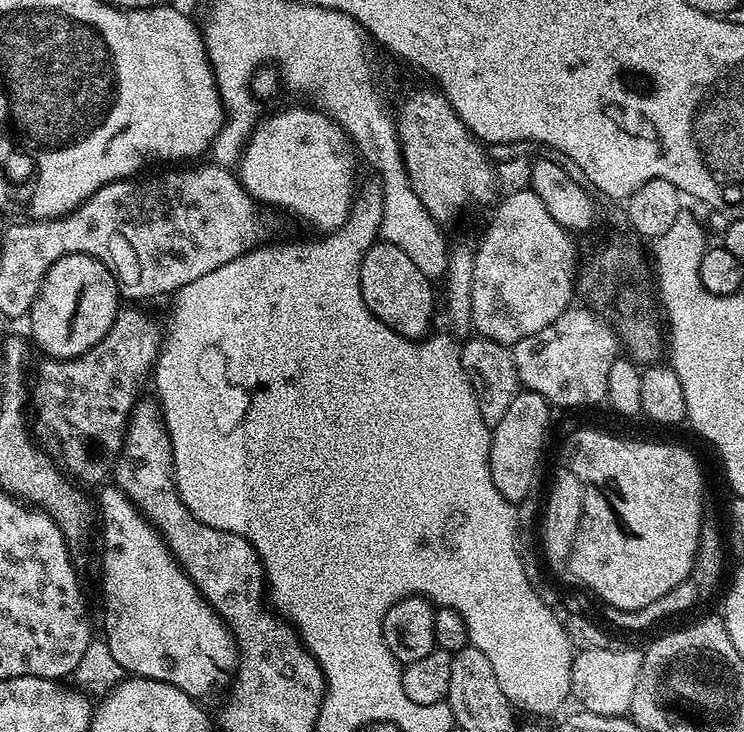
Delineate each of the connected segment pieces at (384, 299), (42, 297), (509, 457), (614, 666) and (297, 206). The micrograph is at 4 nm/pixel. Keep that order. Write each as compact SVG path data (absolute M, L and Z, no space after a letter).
M377 242L362 261L361 294L366 306L390 328L407 340L421 341L433 331L432 315L438 312L438 300L432 297L433 281L418 270L398 246Z
M70 254L58 258L40 283L26 323L32 327L30 340L53 360L72 360L86 354L112 328L116 313L122 307L120 288L101 260L86 254Z
M521 390L510 402L502 422L492 428L490 446L490 476L498 494L513 502L521 502L532 492L536 484L536 471L540 468L540 455L544 452L544 443L548 440L548 427L552 424L553 405L542 394Z
M614 646L610 650L577 651L572 657L572 696L580 699L579 707L603 716L622 716L632 707L634 686L644 661L643 651Z
M288 108L257 123L240 155L238 179L261 205L273 204L284 212L293 212L329 234L347 222L352 208L354 152L344 129L331 116L308 108Z

